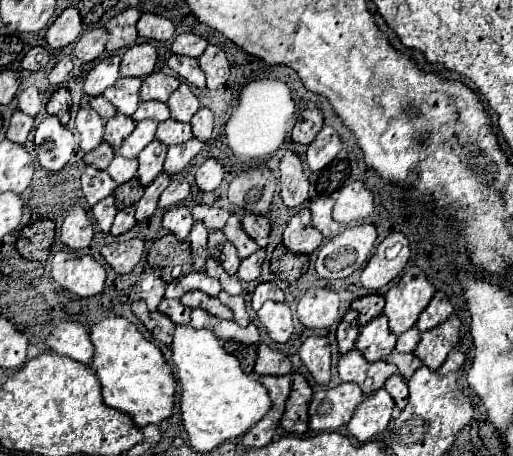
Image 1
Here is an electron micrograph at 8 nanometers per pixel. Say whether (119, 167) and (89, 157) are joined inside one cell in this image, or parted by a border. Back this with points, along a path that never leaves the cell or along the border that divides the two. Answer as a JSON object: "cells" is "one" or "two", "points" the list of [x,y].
{"cells":"two","points":[[106,171],[106,168],[110,165],[110,162],[114,159],[114,156],[117,153]]}

